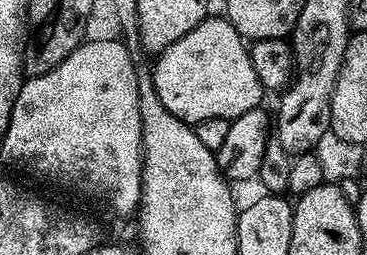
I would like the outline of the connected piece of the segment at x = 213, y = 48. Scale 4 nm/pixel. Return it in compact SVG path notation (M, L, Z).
M225 17L203 19L185 37L158 52L155 71L150 72L161 105L181 121L192 125L209 117L233 120L260 106L265 92L253 69L248 44Z

